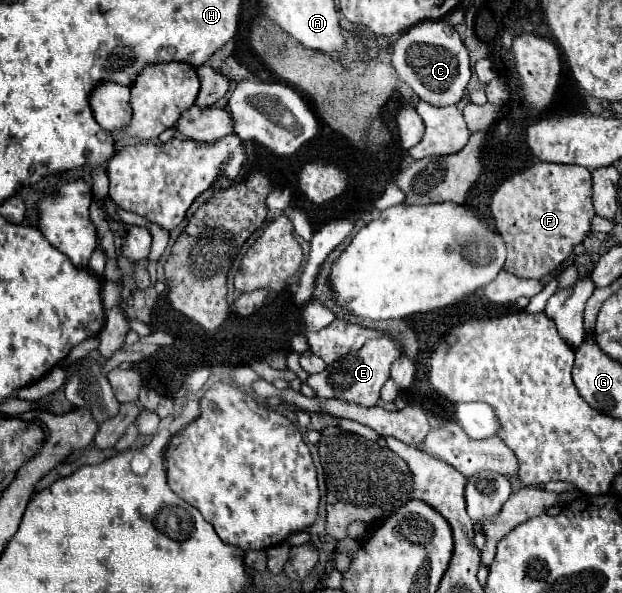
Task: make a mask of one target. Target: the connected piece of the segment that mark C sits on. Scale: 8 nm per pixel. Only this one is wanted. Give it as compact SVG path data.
M446 19L422 21L412 29L404 31L394 43L392 65L400 79L408 83L414 93L430 105L454 105L462 99L466 85L470 81L470 61L468 51L452 25Z

